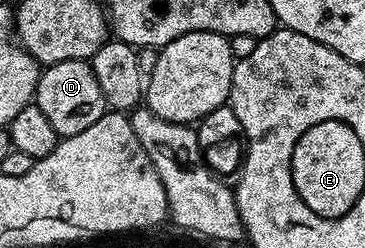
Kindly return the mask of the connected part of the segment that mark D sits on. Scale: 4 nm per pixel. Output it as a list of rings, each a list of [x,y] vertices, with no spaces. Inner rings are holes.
[[[84,59],[48,64],[37,82],[35,106],[43,109],[43,117],[51,121],[51,129],[55,129],[59,137],[83,133],[83,129],[95,125],[107,110],[103,89],[99,89],[99,81],[95,81],[92,62]]]

